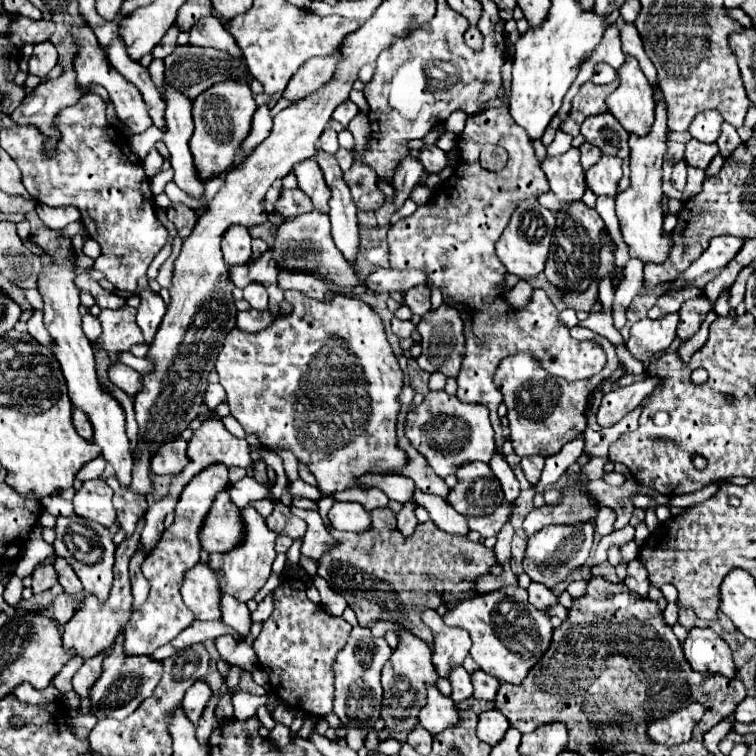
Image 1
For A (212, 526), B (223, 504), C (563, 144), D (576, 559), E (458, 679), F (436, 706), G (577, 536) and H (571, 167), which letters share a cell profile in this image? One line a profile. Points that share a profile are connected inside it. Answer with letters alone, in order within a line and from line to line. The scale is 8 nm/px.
A B
C
D G
E
F
H

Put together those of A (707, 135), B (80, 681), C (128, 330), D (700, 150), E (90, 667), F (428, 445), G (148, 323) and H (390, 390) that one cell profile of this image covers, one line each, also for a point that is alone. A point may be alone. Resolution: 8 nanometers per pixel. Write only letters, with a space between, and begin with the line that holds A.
A
B E
C
D
F
G
H

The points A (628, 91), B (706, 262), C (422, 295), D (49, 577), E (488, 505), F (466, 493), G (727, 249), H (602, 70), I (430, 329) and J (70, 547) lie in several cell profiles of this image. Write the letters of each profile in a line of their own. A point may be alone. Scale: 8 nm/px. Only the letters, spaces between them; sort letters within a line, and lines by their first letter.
A
B G
C
D
E F
H
I
J

